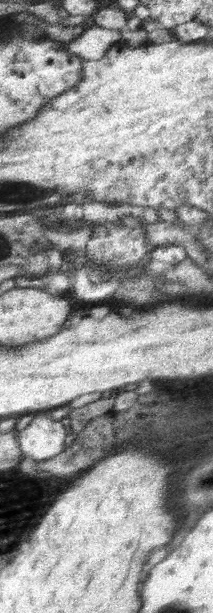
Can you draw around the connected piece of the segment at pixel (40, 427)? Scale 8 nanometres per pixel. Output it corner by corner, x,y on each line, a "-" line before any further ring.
47,414
35,416
34,420
20,434
20,443
27,460
49,460
69,447
70,437
67,426

